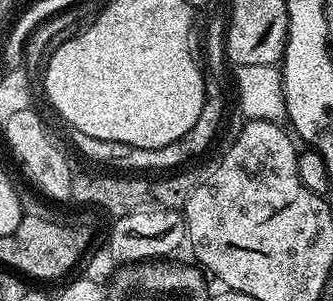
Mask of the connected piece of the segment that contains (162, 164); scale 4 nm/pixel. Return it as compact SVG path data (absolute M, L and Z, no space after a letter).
M214 77L206 79L206 100L200 109L200 117L196 117L196 125L192 125L192 129L188 129L184 137L172 141L172 145L164 145L160 149L136 149L116 141L100 141L100 137L88 137L88 133L74 131L72 135L74 147L84 158L95 159L98 163L107 163L110 166L107 168L121 169L126 173L166 173L171 169L181 168L199 158L197 155L213 141L214 134L222 123L222 87L218 82L219 80Z

